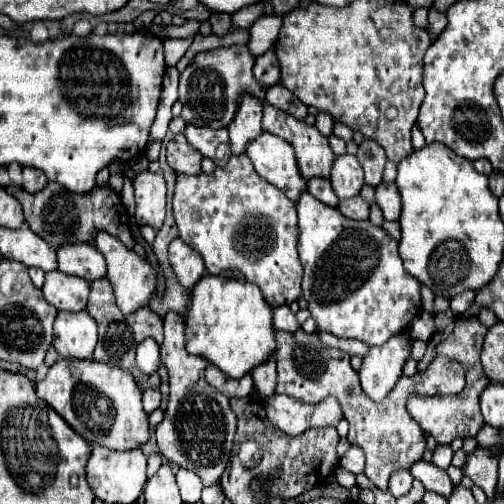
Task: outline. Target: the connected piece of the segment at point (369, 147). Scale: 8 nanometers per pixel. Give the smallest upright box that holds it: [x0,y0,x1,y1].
[357,139,387,187]

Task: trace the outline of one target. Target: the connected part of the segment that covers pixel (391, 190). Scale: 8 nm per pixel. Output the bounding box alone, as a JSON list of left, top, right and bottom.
[377,183,401,221]

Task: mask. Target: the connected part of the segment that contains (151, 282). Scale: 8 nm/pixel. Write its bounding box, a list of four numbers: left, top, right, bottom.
[95,231,157,315]

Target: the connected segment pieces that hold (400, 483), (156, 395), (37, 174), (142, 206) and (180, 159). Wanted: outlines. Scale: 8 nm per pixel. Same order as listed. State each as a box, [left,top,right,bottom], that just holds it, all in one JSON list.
[[389,471,413,497],[143,389,161,413],[23,167,47,193],[135,171,165,231],[167,133,201,175]]

